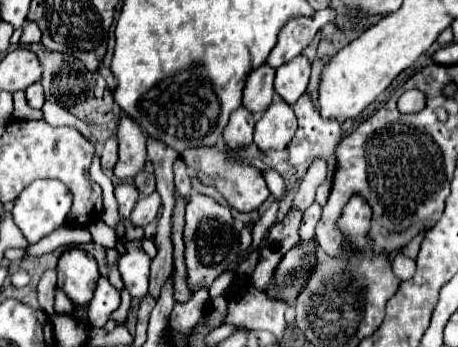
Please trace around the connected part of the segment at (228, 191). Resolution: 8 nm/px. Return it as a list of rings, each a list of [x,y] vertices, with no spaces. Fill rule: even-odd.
[[[210,146],[210,148],[190,148],[186,152],[182,152],[182,160],[186,162],[188,168],[192,168],[198,178],[204,182],[204,184],[210,184],[210,186],[216,186],[222,196],[228,200],[228,204],[238,210],[238,212],[252,212],[256,210],[268,196],[270,196],[270,190],[260,174],[260,170],[252,168],[252,166],[242,166],[234,160],[228,160],[228,152],[220,152],[216,146]]]

